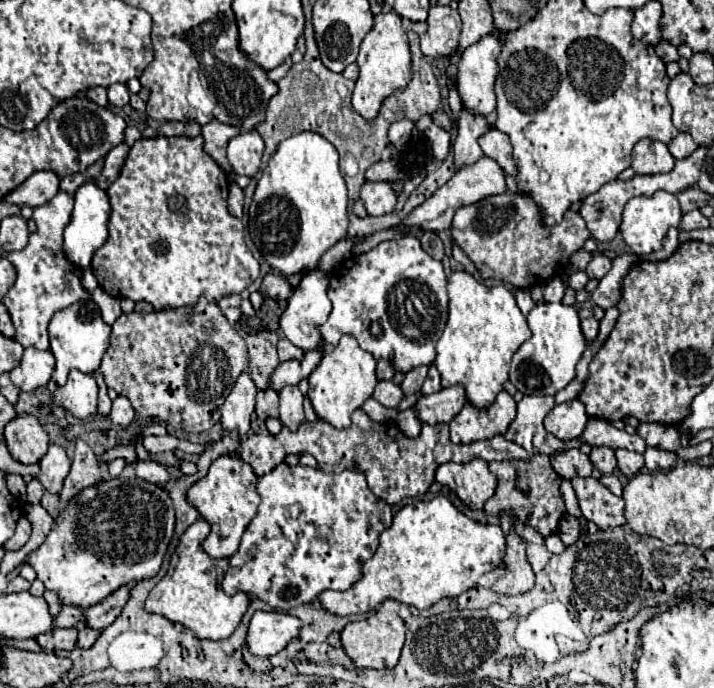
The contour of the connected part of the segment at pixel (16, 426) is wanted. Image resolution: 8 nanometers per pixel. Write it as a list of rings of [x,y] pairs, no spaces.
[[[17,416],[5,426],[5,442],[13,460],[37,464],[49,446],[49,436],[35,416]]]

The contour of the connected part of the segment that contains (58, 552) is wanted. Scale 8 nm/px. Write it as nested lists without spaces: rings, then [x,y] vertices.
[[[113,478],[99,482],[81,490],[75,504],[73,500],[61,514],[55,518],[55,524],[45,538],[45,542],[33,550],[27,562],[37,572],[37,578],[45,584],[45,590],[51,590],[59,596],[59,602],[89,608],[121,586],[135,584],[147,578],[153,578],[163,562],[165,550],[171,542],[175,526],[175,512],[169,494],[147,480],[139,478]]]

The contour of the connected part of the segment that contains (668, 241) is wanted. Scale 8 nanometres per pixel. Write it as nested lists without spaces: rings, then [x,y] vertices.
[[[669,228],[667,236],[665,236],[665,240],[663,240],[663,248],[657,250],[657,252],[645,254],[645,256],[641,256],[641,258],[653,260],[653,262],[657,262],[657,260],[667,260],[667,258],[677,250],[677,246],[679,246],[679,228]]]

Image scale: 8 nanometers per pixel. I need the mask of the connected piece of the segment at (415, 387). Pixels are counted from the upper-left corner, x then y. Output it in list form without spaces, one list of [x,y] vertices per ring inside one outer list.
[[[427,366],[413,368],[413,370],[405,376],[405,380],[403,380],[403,384],[401,384],[403,394],[405,394],[405,396],[411,396],[411,394],[419,392],[421,386],[423,386],[423,382],[425,382],[425,376],[427,376]]]

